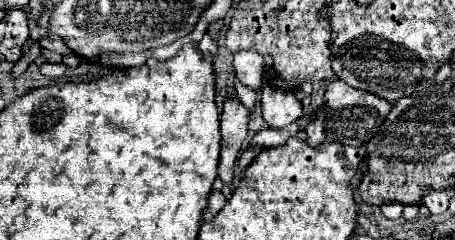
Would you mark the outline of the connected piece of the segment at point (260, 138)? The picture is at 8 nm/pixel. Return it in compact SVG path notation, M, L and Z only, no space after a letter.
M292 125L290 127L284 127L284 129L262 129L258 131L254 137L252 137L252 143L254 145L262 145L262 147L276 147L276 145L284 145L288 141L288 137L296 135L298 127L294 129Z

